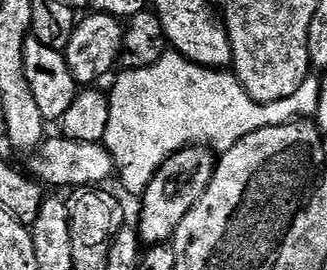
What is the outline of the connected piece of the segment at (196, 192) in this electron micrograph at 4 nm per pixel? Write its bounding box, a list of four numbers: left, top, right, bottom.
[139,145,213,244]

